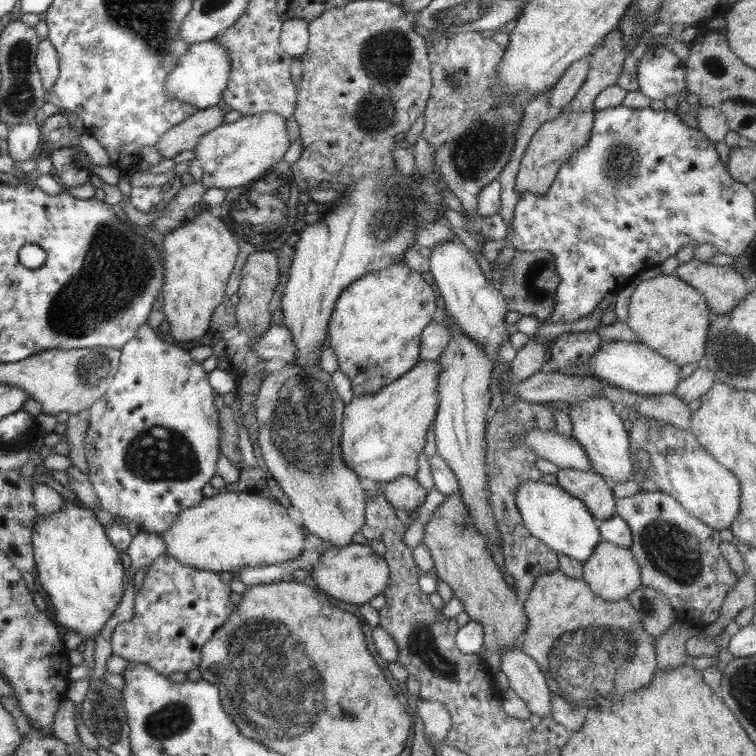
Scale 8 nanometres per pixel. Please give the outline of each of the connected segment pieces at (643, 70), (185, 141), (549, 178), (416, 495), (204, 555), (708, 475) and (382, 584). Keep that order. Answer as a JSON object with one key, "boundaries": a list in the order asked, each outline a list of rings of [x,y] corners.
{"boundaries":[[[[666,46],[645,52],[636,73],[639,91],[650,100],[664,100],[687,87],[683,61]]],[[[217,105],[198,110],[188,120],[180,122],[174,128],[170,128],[168,132],[164,132],[160,136],[156,149],[163,159],[170,160],[184,151],[194,151],[204,134],[223,124],[224,116],[226,113]]],[[[564,109],[558,114],[554,113],[533,135],[521,161],[521,168],[517,175],[516,191],[522,196],[530,192],[531,194],[544,195],[548,192],[559,174],[559,169],[564,165],[580,147],[585,146],[590,140],[592,124],[594,124],[594,110],[574,111],[574,109]]],[[[397,477],[392,482],[383,484],[384,497],[395,509],[407,511],[419,508],[424,504],[428,491],[418,483],[416,478]]],[[[221,490],[211,497],[203,496],[193,508],[186,508],[178,514],[172,526],[162,532],[161,537],[166,543],[165,553],[176,558],[182,565],[196,569],[220,572],[236,572],[242,567],[261,567],[292,560],[304,551],[304,540],[307,531],[303,525],[296,524],[286,507],[280,505],[270,496],[261,496],[247,491]]],[[[642,416],[636,419],[628,432],[630,443],[630,458],[634,465],[635,472],[640,471],[638,460],[636,460],[636,451],[638,449],[646,450],[651,454],[650,468],[646,470],[646,478],[655,482],[660,491],[668,496],[678,500],[682,507],[692,516],[700,519],[706,526],[713,528],[715,531],[731,528],[732,522],[738,516],[740,510],[740,485],[738,478],[728,468],[724,468],[701,444],[694,434],[686,430],[681,430],[666,424],[661,428],[648,428],[646,421],[648,416]]],[[[350,543],[326,549],[320,558],[321,565],[314,567],[311,576],[318,590],[348,604],[363,605],[377,594],[385,592],[390,580],[390,567],[384,557],[374,553],[369,545]]]]}

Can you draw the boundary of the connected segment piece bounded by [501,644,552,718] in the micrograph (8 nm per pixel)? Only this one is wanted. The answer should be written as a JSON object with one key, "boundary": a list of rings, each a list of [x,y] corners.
{"boundary":[[[520,644],[501,653],[501,672],[508,677],[512,693],[528,706],[533,716],[552,717],[551,691],[546,678],[537,663],[521,650]]]}

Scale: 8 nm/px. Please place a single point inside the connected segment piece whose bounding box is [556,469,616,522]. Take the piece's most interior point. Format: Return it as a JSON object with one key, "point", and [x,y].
{"point":[596,493]}

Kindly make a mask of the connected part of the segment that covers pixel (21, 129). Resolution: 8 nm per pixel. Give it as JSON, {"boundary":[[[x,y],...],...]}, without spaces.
{"boundary":[[[36,121],[18,124],[8,132],[8,154],[14,163],[30,160],[34,154],[41,154],[41,128]]]}

